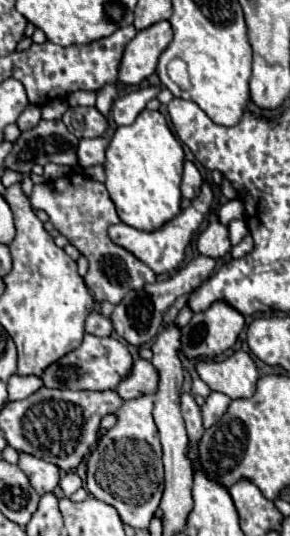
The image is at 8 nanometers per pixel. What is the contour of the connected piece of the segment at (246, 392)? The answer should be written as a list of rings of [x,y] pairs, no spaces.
[[[235,351],[225,361],[197,361],[199,377],[211,387],[231,399],[245,399],[255,393],[259,371],[245,351]]]

